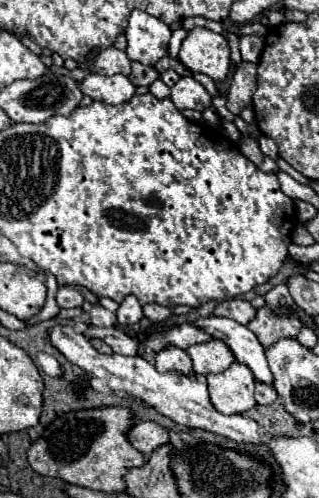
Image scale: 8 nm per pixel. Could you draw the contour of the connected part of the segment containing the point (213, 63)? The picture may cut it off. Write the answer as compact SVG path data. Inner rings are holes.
M195 27L185 37L179 59L193 73L203 73L213 81L223 81L229 73L229 45L219 33L205 27Z

